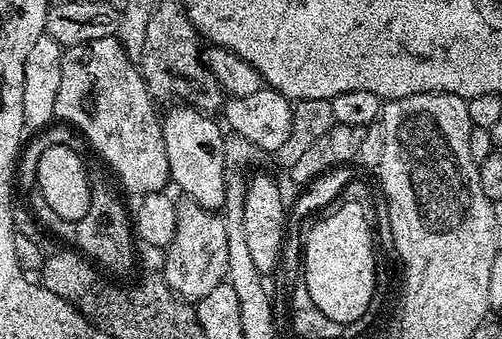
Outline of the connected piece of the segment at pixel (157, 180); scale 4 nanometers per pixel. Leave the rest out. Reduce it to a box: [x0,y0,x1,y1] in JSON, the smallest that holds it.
[55,35,171,197]

